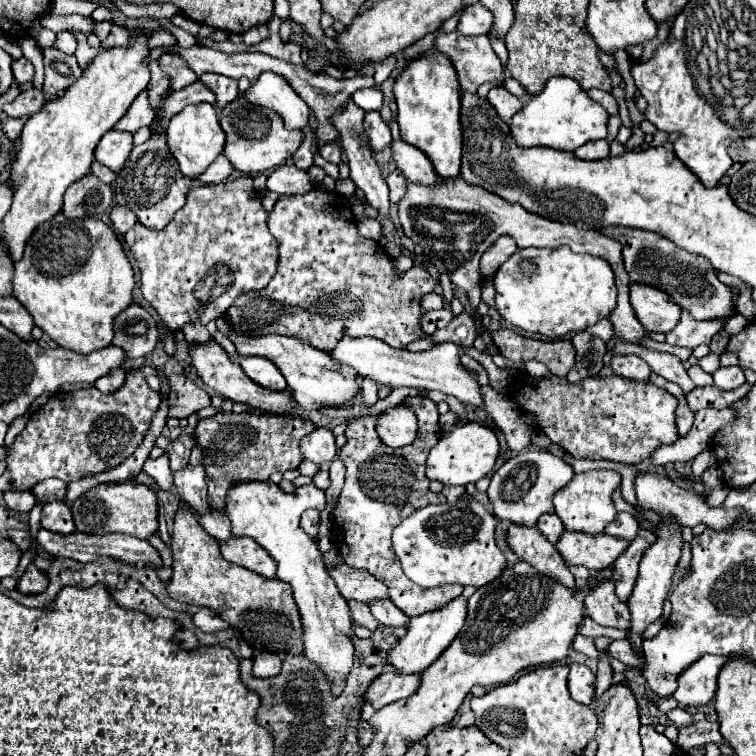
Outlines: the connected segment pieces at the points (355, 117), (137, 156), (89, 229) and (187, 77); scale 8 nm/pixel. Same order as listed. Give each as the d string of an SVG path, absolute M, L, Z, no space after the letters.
M348 102L348 106L344 108L344 112L336 114L332 118L332 122L336 124L338 132L340 132L340 144L344 148L344 154L346 154L346 162L350 166L350 178L352 182L356 184L356 188L360 188L368 200L368 204L372 208L376 208L380 212L382 218L388 218L388 210L390 210L390 200L388 200L388 186L386 186L386 180L382 178L380 174L380 168L376 164L376 160L372 158L372 150L368 148L368 138L364 136L364 130L362 130L362 120L364 120L364 110L360 110L354 102Z
M154 134L144 144L132 148L126 166L114 180L114 196L116 204L130 208L140 224L144 224L150 230L160 230L172 220L174 212L178 212L184 206L190 182L190 178L180 174L178 164L172 152L168 150L166 136Z
M62 212L34 230L24 248L22 260L14 262L12 278L14 296L32 314L34 324L42 328L58 346L78 354L90 354L112 342L112 322L132 304L134 284L134 270L112 228L94 218L68 220Z
M164 54L160 58L160 68L172 76L172 88L184 88L192 82L198 80L198 76L190 70L190 66L184 62L182 56L174 56L174 54Z

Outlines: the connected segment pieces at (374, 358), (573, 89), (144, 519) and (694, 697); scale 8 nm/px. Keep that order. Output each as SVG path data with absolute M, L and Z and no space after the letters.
M344 338L334 348L332 356L336 360L340 360L342 364L352 366L360 376L368 376L378 384L386 384L390 388L410 386L410 388L438 390L438 392L456 396L464 404L480 408L482 396L480 396L478 380L474 376L470 376L468 370L460 364L458 352L460 352L460 348L454 342L436 344L436 348L430 348L426 352L410 352L410 350L396 350L378 338L356 338L356 340Z
M550 78L544 90L532 96L510 122L512 138L520 146L546 146L554 150L576 150L578 146L608 136L608 112L594 102L572 78Z
M110 482L92 488L90 492L82 494L72 504L74 524L80 532L86 534L112 534L122 532L136 536L140 540L148 540L158 530L158 502L156 492L138 484L138 482Z
M712 654L696 660L696 664L688 666L688 672L684 672L684 676L680 676L678 690L676 690L674 698L680 704L706 704L706 702L710 702L716 692L716 678L728 660L730 658L712 656Z

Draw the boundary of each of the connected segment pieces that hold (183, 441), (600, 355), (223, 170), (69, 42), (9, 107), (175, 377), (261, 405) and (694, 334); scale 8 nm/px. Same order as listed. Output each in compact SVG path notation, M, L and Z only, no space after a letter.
M178 436L176 440L172 440L166 446L166 454L170 458L170 470L172 472L176 472L176 470L184 468L184 464L188 464L188 458L190 458L194 444L196 442L194 442L192 436Z
M576 332L574 338L574 348L576 348L576 364L572 372L568 372L570 382L580 382L588 376L598 376L598 372L604 366L604 354L606 354L606 344L604 340L584 332Z
M220 154L220 156L212 162L212 166L208 166L206 172L202 172L196 180L202 182L202 184L216 184L216 182L228 180L230 174L232 174L232 166L228 166L226 158Z
M60 32L54 46L56 46L58 50L66 52L66 54L74 54L74 50L76 50L76 38L74 38L74 34L70 34L70 32Z
M28 88L24 92L20 92L20 96L4 106L4 114L8 114L10 118L20 118L20 116L32 116L36 112L42 110L42 106L46 104L44 92L36 90L36 88Z
M172 374L170 386L172 386L172 390L170 390L170 396L168 396L168 402L170 402L168 416L182 420L182 418L188 418L190 414L196 414L202 408L210 406L208 392L202 390L200 386L196 386L184 374Z
M208 340L206 344L194 344L188 346L188 354L192 358L192 366L196 368L198 376L202 378L202 382L206 386L210 386L216 394L232 400L232 402L242 402L248 404L260 412L288 412L290 408L298 406L292 396L288 396L286 392L264 392L264 388L256 388L256 384L252 384L252 380L248 380L248 376L244 376L244 370L230 360L230 356L226 354L226 350L216 342L216 340Z
M686 310L672 332L666 334L666 342L673 346L696 348L710 344L710 340L722 330L726 320L694 320Z

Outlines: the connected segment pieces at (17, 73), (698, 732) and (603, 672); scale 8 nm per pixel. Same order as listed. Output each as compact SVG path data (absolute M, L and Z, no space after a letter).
M18 58L12 62L12 72L14 72L14 78L18 84L26 84L34 76L34 66L26 58Z
M702 720L702 722L694 722L686 728L680 728L678 746L684 750L688 750L692 746L704 746L710 742L716 742L716 744L722 742L722 734L718 732L718 722Z
M604 650L604 656L598 660L598 672L596 672L596 696L594 700L598 700L600 694L604 694L604 690L612 684L612 666L610 666L610 660L608 660L608 652Z

